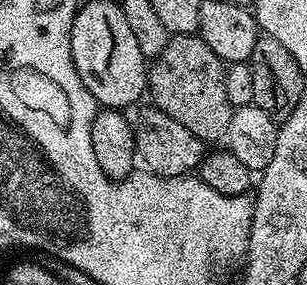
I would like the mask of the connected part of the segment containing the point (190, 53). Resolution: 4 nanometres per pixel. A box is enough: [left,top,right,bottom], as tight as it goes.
[148,35,233,142]

